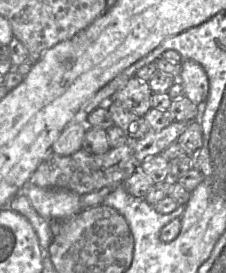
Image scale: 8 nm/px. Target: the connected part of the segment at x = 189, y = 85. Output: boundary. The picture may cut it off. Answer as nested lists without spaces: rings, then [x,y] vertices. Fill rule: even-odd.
[[[192,60],[181,61],[181,72],[178,81],[184,87],[185,96],[202,106],[209,93],[209,80],[203,67]]]

